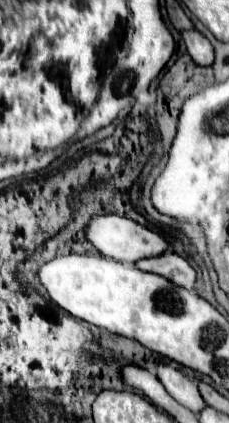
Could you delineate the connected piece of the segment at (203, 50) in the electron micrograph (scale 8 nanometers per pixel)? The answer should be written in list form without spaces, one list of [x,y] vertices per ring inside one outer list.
[[[189,29],[189,31],[181,31],[181,39],[187,47],[187,53],[191,55],[191,59],[197,65],[211,65],[213,63],[213,47],[211,43],[197,31],[197,29]]]

